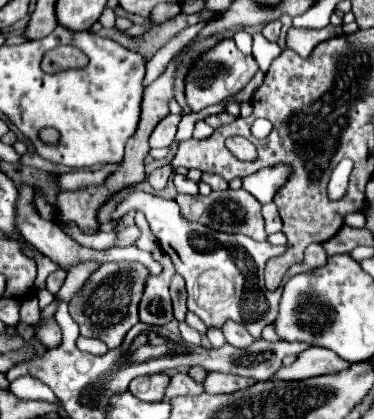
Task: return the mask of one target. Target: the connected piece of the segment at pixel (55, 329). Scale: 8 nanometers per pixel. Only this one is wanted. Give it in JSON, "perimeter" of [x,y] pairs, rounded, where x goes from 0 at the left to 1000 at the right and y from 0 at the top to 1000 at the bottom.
{"perimeter":[[[120,764],[104,773],[99,788],[99,807],[110,821],[120,821],[126,831],[152,831],[163,821],[163,783],[152,778],[147,764]]]}

